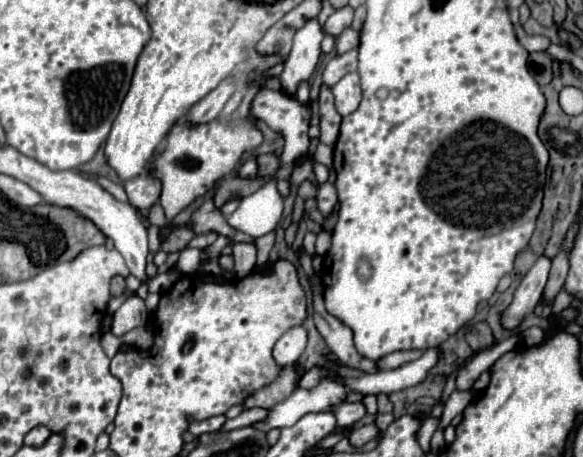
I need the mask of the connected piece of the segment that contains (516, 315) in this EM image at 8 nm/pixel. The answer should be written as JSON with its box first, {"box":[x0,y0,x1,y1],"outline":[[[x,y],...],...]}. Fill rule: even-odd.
{"box":[502,256,550,330],"outline":[[[538,256],[536,264],[528,270],[528,274],[524,276],[524,280],[520,282],[520,286],[514,292],[514,300],[508,306],[508,310],[504,312],[502,324],[508,330],[516,330],[522,322],[522,318],[526,314],[530,314],[536,306],[536,302],[540,300],[544,286],[548,282],[548,272],[550,272],[550,258],[548,256]]]}

